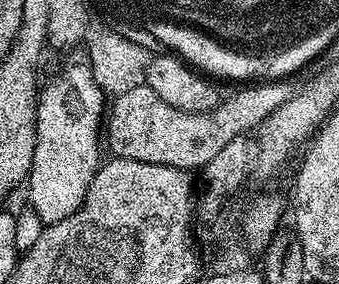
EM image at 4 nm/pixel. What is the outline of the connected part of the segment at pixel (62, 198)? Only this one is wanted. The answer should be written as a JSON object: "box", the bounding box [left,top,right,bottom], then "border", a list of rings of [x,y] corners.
{"box":[27,62,107,226],"border":[[[82,62],[82,64],[69,64],[65,69],[62,70],[61,76],[57,76],[49,85],[42,87],[40,89],[37,98],[37,141],[35,142],[35,158],[31,162],[31,170],[29,171],[27,177],[27,188],[29,184],[29,202],[27,202],[28,207],[32,209],[35,214],[39,216],[42,223],[45,226],[54,224],[55,222],[63,222],[63,218],[71,218],[71,214],[75,214],[83,206],[85,201],[85,195],[87,190],[91,186],[91,182],[95,178],[98,168],[101,167],[103,163],[103,155],[101,156],[101,148],[103,152],[103,144],[97,141],[97,135],[102,135],[103,132],[103,113],[107,108],[107,100],[103,95],[102,88],[97,84],[95,78],[93,77],[93,72],[88,63]]]}

